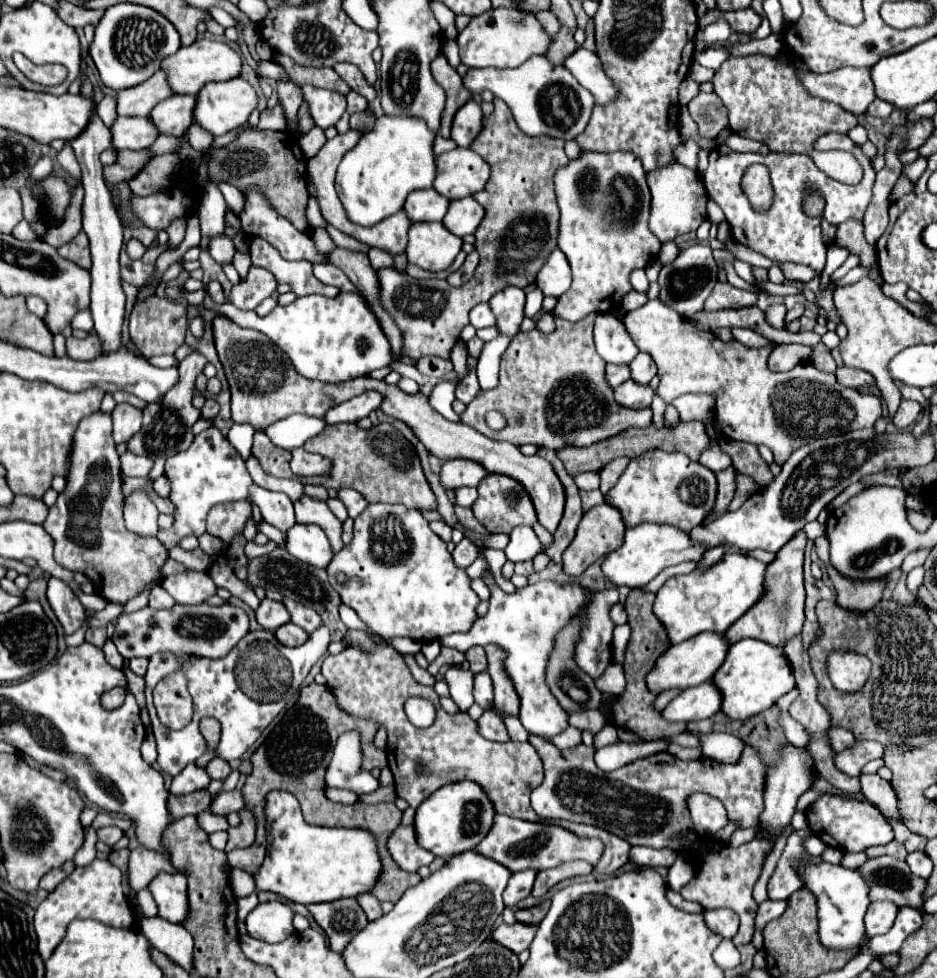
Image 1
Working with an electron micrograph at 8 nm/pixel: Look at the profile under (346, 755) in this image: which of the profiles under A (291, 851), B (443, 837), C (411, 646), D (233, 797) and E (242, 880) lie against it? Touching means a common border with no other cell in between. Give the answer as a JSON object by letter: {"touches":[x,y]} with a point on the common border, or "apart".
{"A":"apart","B":"apart","C":"apart","D":"apart","E":"apart"}

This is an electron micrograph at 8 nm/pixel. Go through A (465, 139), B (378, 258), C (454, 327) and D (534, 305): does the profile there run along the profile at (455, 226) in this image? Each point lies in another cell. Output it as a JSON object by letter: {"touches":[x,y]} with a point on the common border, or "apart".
{"A":"apart","B":"apart","C":{"touches":[483,210]},"D":"apart"}

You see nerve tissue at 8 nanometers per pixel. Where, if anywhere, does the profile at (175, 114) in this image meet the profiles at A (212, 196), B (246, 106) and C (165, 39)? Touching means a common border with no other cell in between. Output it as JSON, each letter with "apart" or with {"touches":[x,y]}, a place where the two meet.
{"A":"apart","B":{"touches":[193,109]},"C":"apart"}

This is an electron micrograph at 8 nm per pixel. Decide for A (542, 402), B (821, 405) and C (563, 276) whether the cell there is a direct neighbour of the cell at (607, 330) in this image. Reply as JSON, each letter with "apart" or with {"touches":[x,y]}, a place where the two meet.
{"A":{"touches":[594,342]},"B":{"touches":[629,335]},"C":"apart"}

